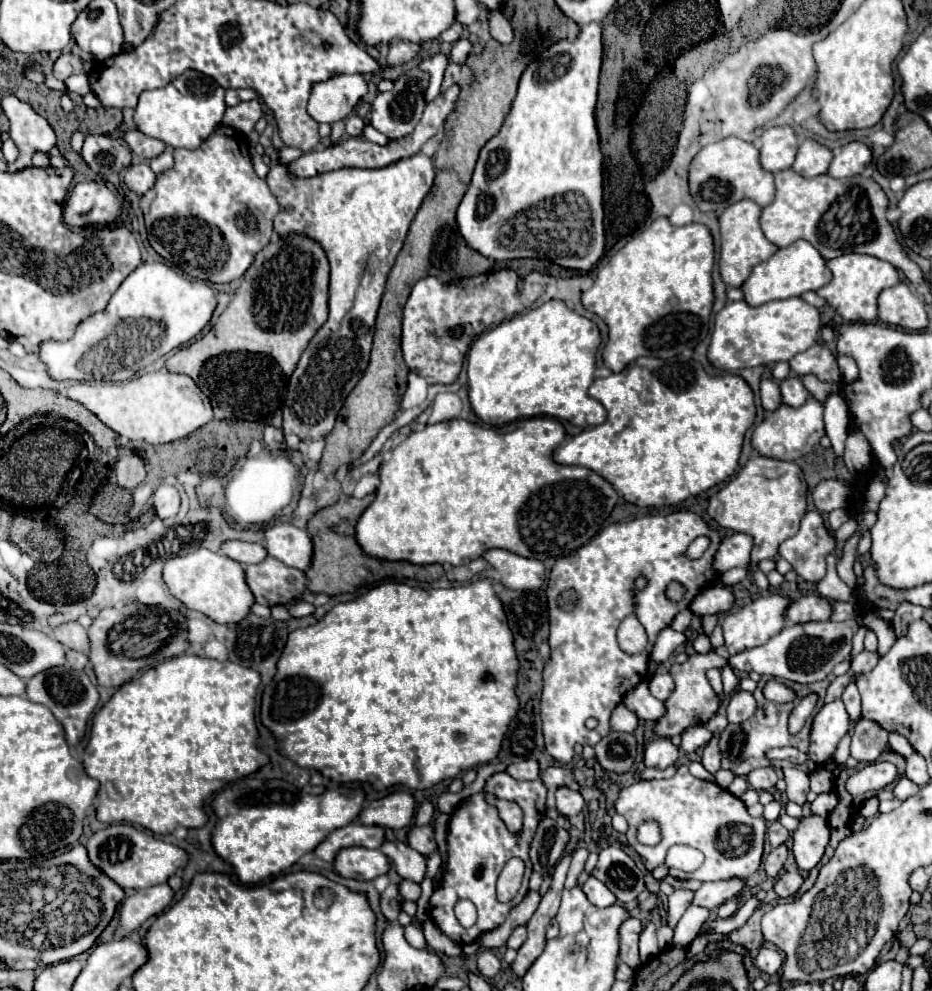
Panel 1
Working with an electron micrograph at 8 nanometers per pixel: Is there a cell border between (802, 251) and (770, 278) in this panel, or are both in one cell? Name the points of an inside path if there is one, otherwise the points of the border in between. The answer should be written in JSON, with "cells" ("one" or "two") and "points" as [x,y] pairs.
{"cells":"one","points":[[789,271]]}

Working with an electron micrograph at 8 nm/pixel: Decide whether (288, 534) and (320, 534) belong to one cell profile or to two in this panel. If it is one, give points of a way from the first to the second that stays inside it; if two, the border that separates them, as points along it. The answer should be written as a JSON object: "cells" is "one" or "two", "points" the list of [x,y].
{"cells":"two","points":[[305,572],[309,568],[309,565],[311,564],[313,554],[313,544],[311,541],[311,536],[307,531]]}

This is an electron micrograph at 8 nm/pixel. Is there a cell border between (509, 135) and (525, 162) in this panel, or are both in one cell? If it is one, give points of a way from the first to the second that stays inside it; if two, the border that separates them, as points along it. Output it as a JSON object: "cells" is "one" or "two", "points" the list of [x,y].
{"cells":"one","points":[[519,147]]}

